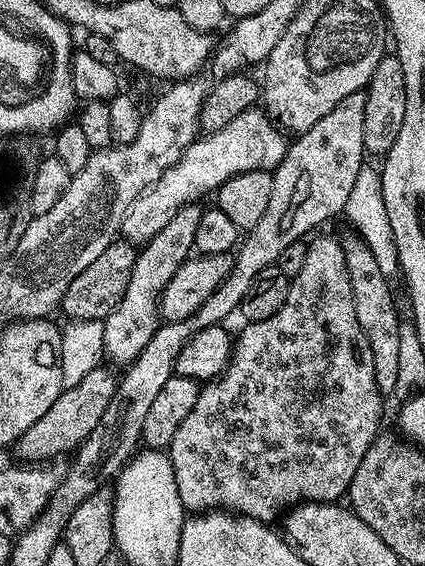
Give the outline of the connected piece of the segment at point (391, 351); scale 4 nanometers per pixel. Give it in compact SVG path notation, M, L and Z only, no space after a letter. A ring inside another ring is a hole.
M358 234L344 235L342 237L343 249L345 250L345 264L349 270L349 282L353 290L353 310L357 314L357 322L369 342L369 350L373 350L373 375L377 377L377 386L384 394L394 393L397 386L398 361L400 357L400 325L399 312L395 309L395 296L391 293L392 281L377 267L377 261L369 251L369 246Z

